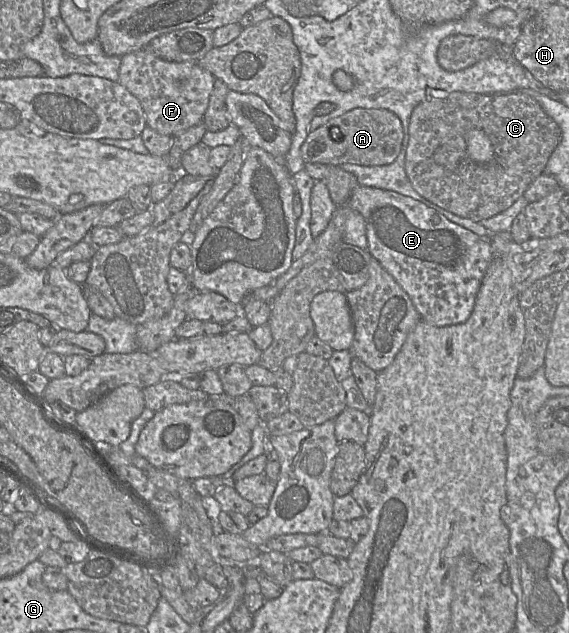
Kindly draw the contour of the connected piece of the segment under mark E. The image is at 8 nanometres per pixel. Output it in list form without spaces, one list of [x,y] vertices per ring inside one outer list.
[[[359,185],[352,192],[347,201],[347,205],[351,209],[358,211],[364,217],[366,223],[366,236],[368,239],[368,251],[370,252],[371,256],[375,258],[381,264],[381,266],[393,276],[396,282],[409,295],[417,312],[420,314],[423,320],[437,327],[457,325],[467,321],[473,311],[476,296],[480,289],[484,275],[492,261],[492,251],[489,240],[481,238],[468,229],[453,223],[444,215],[426,206],[424,203],[391,190]]]

